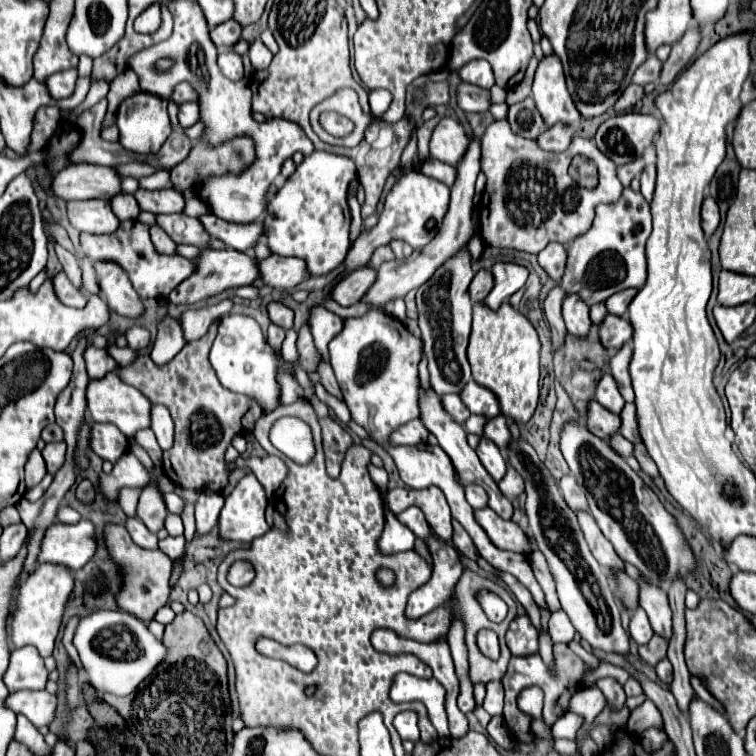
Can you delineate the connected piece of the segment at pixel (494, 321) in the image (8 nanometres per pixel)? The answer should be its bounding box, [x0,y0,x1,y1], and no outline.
[468,302,540,424]

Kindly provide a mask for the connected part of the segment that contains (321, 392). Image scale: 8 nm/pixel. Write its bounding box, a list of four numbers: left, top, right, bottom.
[314,383,351,426]

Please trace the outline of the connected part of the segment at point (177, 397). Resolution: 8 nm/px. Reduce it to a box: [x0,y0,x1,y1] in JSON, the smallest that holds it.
[118,320,262,492]

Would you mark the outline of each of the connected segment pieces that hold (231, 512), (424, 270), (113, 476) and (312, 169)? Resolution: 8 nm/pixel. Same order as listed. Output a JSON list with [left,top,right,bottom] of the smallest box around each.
[[220,472,270,542],[362,136,480,306],[100,452,150,500],[264,150,356,276]]

